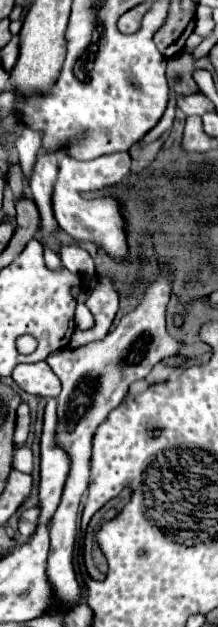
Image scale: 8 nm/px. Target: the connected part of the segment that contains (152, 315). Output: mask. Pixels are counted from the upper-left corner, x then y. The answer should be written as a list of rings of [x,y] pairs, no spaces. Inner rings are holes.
[[[158,270],[144,290],[142,302],[126,314],[120,324],[106,334],[102,340],[94,340],[76,350],[58,350],[46,358],[46,364],[62,382],[62,392],[58,402],[58,424],[56,424],[56,446],[60,446],[70,456],[70,472],[64,484],[60,506],[52,518],[50,526],[50,554],[48,554],[48,580],[64,606],[80,602],[80,586],[72,570],[72,552],[76,538],[76,514],[80,506],[80,496],[86,492],[90,482],[90,448],[92,436],[106,420],[110,410],[114,410],[128,394],[128,386],[144,378],[154,364],[168,356],[180,354],[180,340],[166,332],[164,314],[172,294],[174,276],[170,270]]]

